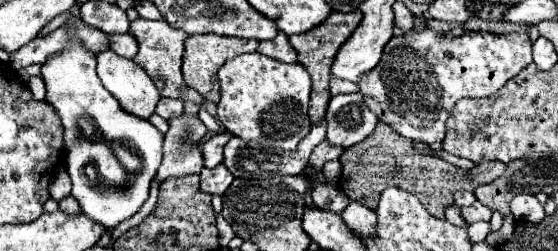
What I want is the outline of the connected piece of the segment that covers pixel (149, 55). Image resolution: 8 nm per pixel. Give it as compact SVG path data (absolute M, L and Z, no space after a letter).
M138 17L136 21L130 23L130 33L136 37L136 41L140 45L140 51L134 57L134 61L152 77L152 81L162 97L194 101L196 105L200 105L204 101L194 89L190 89L186 85L186 81L182 77L182 55L184 55L184 41L188 39L188 33L184 33L182 29L170 27L164 19L148 21L142 17Z

